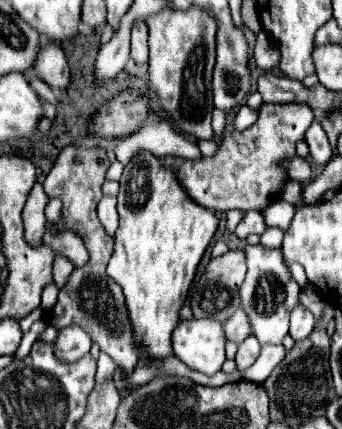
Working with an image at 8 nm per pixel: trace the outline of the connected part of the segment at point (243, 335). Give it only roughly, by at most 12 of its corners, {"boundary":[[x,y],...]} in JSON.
{"boundary":[[244,310],[224,322],[226,340],[240,344],[250,336]]}

